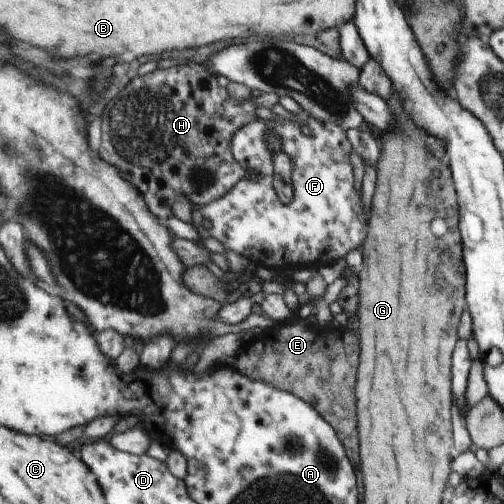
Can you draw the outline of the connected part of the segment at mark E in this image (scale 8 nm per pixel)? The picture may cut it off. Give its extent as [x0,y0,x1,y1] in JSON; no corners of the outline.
[233,314,359,464]

